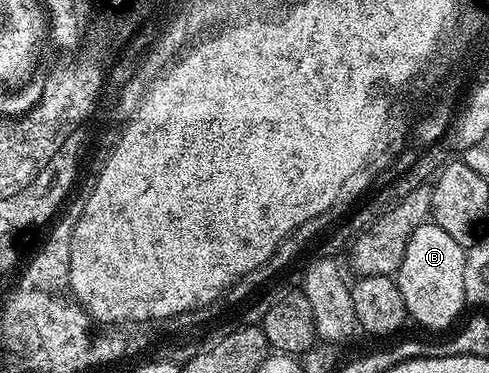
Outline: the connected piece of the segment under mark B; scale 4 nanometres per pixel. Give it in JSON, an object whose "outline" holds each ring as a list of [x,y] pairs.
{"outline":[[[434,223],[419,225],[414,232],[408,236],[406,243],[406,255],[402,255],[400,269],[394,275],[398,288],[402,291],[402,299],[408,308],[408,316],[414,322],[425,325],[428,329],[444,329],[456,321],[456,316],[466,308],[465,284],[466,274],[464,271],[465,246],[459,245],[442,227]]]}

